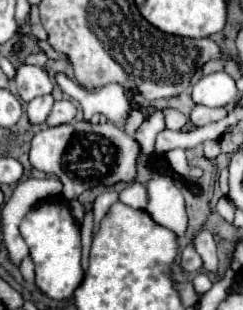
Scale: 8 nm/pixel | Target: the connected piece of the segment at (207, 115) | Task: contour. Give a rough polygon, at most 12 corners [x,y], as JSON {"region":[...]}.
{"region":[[204,105],[192,109],[190,119],[196,127],[226,117],[226,109]]}

